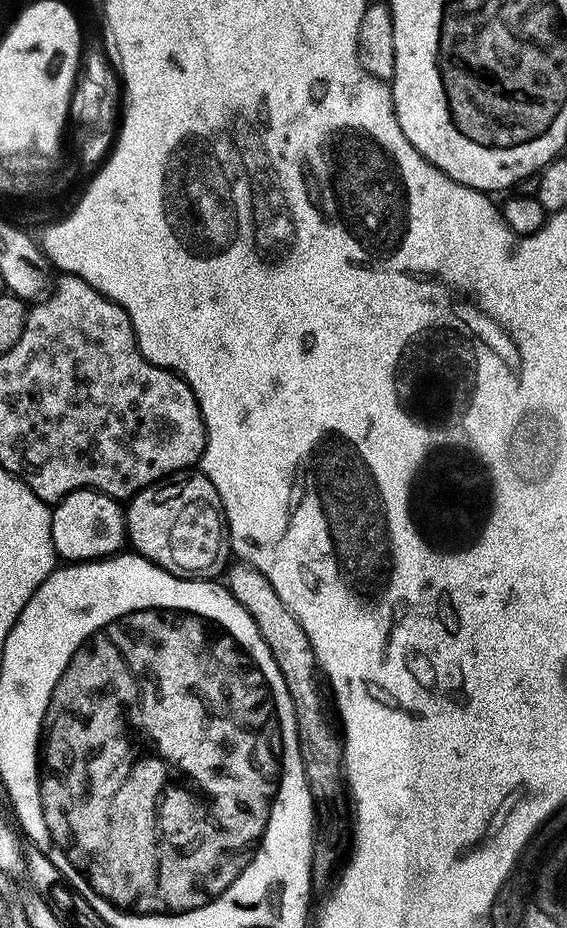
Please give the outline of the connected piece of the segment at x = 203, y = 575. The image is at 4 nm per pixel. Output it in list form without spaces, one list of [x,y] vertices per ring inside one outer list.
[[[188,470],[171,482],[152,484],[135,492],[126,504],[124,527],[127,543],[136,547],[133,548],[135,555],[145,556],[151,564],[165,568],[182,580],[216,580],[219,572],[221,575],[230,563],[228,522],[224,518],[224,507],[218,498],[218,490],[214,490],[203,471]]]

